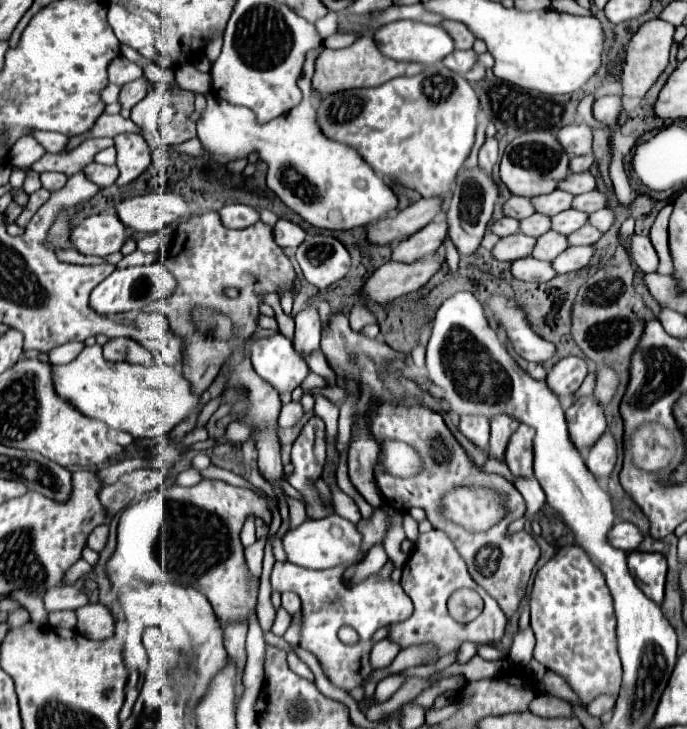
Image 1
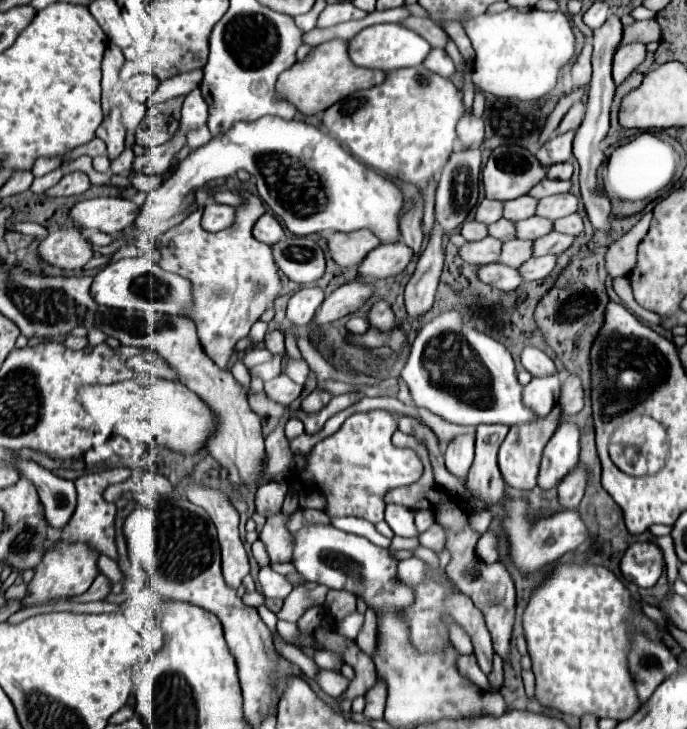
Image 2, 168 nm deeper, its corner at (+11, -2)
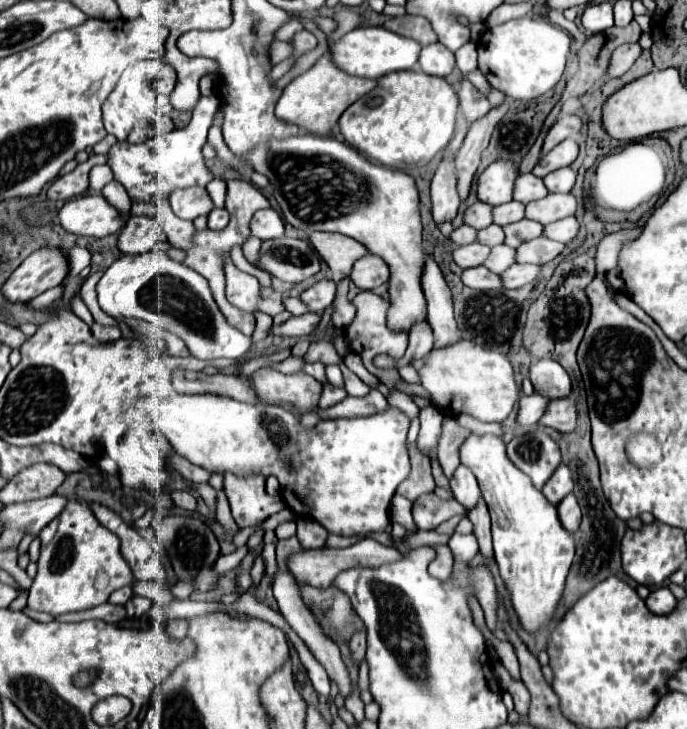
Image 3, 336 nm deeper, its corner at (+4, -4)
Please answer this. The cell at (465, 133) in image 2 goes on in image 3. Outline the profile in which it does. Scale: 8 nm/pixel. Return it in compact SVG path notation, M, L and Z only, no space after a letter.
M461 80L457 84L457 96L459 96L459 106L461 106L461 112L463 116L473 122L477 120L479 116L485 116L491 108L489 100L485 98L485 94L481 94L469 80Z

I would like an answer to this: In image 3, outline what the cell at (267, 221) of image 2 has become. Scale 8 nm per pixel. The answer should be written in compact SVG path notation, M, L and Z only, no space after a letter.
M273 208L257 210L251 218L251 234L261 238L261 240L271 240L271 238L281 238L283 236L283 220Z

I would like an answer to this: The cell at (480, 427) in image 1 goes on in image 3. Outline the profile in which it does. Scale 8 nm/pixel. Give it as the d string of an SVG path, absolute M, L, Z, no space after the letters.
M459 466L455 470L455 476L451 478L451 490L455 494L455 500L465 508L465 510L473 510L477 506L477 502L481 500L481 492L477 486L477 480L473 476L473 472L469 468Z

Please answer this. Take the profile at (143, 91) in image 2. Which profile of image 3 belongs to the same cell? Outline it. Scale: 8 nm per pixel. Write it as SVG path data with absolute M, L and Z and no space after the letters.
M163 64L161 74L159 74L159 76L157 76L157 80L153 82L153 88L157 90L157 94L165 94L165 96L169 96L169 94L173 92L175 84L177 84L177 76L175 76L173 66Z

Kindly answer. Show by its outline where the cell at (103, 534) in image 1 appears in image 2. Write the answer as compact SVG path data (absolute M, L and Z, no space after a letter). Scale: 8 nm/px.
M100 553L98 559L98 567L100 571L105 574L109 580L115 581L117 583L122 583L124 581L124 574L119 569L117 563L111 558Z

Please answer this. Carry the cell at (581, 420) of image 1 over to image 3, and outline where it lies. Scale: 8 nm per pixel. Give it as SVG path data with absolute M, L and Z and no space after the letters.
M561 464L555 474L551 476L551 480L543 486L543 494L551 504L559 504L567 494L573 492L573 480L571 480L571 470Z

